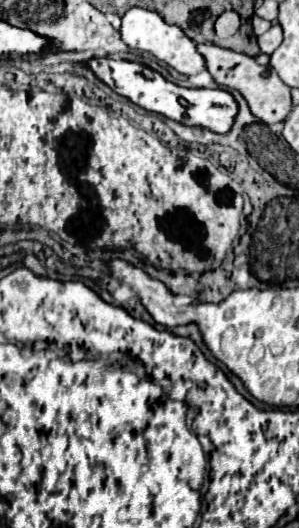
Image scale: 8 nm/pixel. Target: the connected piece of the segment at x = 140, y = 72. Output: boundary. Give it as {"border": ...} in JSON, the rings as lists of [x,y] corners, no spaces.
{"border":[[[98,57],[98,59],[90,59],[86,63],[118,95],[128,97],[132,103],[140,105],[146,111],[164,115],[164,117],[174,119],[184,125],[206,127],[216,133],[226,133],[234,123],[234,115],[238,111],[238,105],[236,105],[234,97],[224,89],[186,89],[186,87],[180,87],[176,83],[166,81],[160,73],[150,71],[146,65],[136,63],[136,61],[128,61],[128,59]]]}

